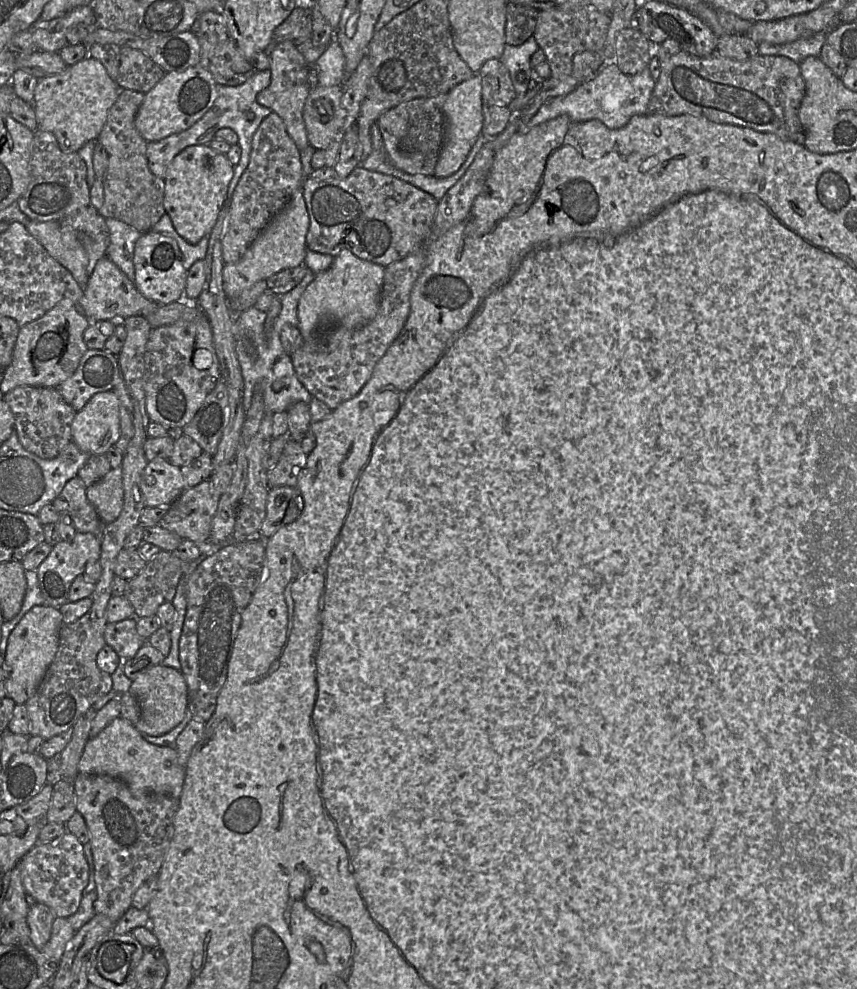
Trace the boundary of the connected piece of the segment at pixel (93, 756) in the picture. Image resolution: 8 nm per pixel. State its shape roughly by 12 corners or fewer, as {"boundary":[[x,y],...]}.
{"boundary":[[113,719],[87,741],[80,774],[108,775],[135,798],[179,799],[175,749]]}

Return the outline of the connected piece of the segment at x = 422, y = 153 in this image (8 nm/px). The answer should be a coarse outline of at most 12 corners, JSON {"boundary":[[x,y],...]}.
{"boundary":[[447,94],[416,98],[376,121],[388,162],[431,176]]}

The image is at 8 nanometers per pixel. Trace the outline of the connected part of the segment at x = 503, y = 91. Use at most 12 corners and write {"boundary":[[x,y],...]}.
{"boundary":[[500,59],[487,60],[481,79],[483,105],[508,106],[516,97]]}

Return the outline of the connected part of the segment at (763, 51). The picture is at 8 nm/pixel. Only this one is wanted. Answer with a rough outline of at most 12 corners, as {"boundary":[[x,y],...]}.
{"boundary":[[826,32],[784,44],[764,41],[761,55],[785,56],[799,64],[820,57]]}

